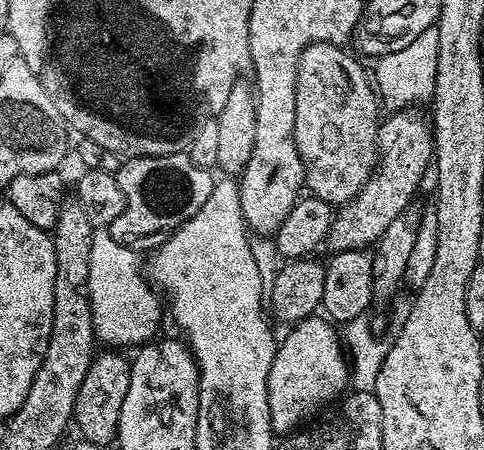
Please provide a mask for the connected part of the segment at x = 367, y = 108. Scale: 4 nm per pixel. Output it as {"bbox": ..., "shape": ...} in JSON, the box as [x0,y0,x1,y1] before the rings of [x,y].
{"bbox":[295,41,381,207],"shape":[[[318,41],[301,51],[295,80],[295,151],[303,162],[303,175],[310,196],[338,207],[363,190],[377,164],[377,131],[381,120],[380,102],[372,78],[359,66],[360,58],[341,45]]]}

